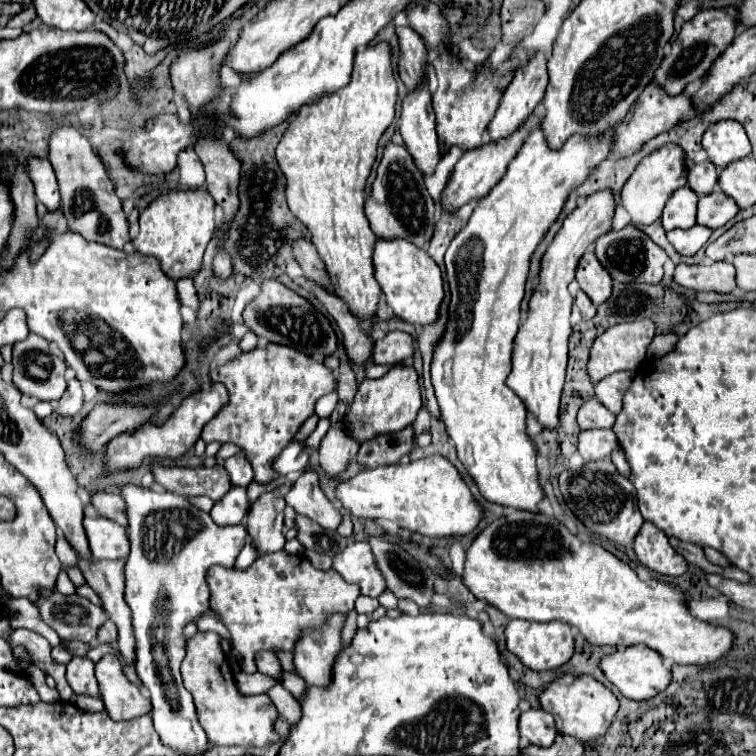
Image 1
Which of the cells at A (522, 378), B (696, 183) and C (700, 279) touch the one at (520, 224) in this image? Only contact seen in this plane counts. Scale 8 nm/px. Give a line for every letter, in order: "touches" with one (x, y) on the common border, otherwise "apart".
A: touches (511, 370)
B: apart
C: apart

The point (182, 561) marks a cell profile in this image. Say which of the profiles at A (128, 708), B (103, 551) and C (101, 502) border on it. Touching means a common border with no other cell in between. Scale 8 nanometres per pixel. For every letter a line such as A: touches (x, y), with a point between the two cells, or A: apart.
A: touches (150, 702)
B: touches (129, 543)
C: touches (126, 509)

